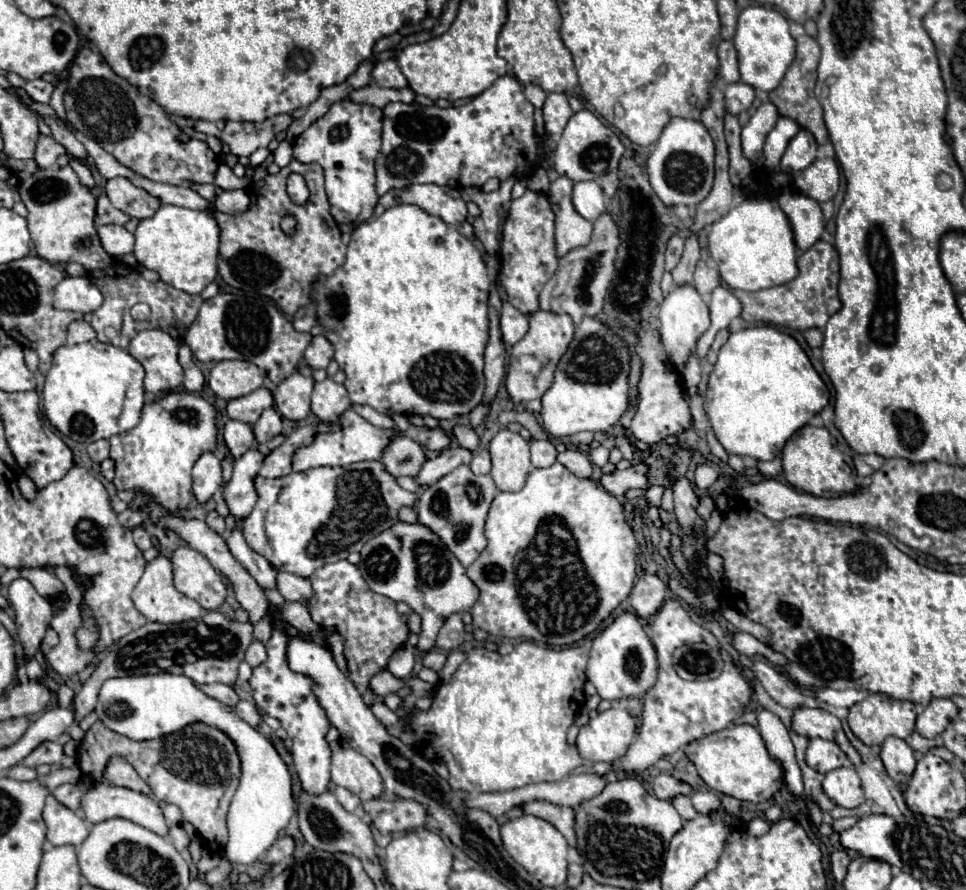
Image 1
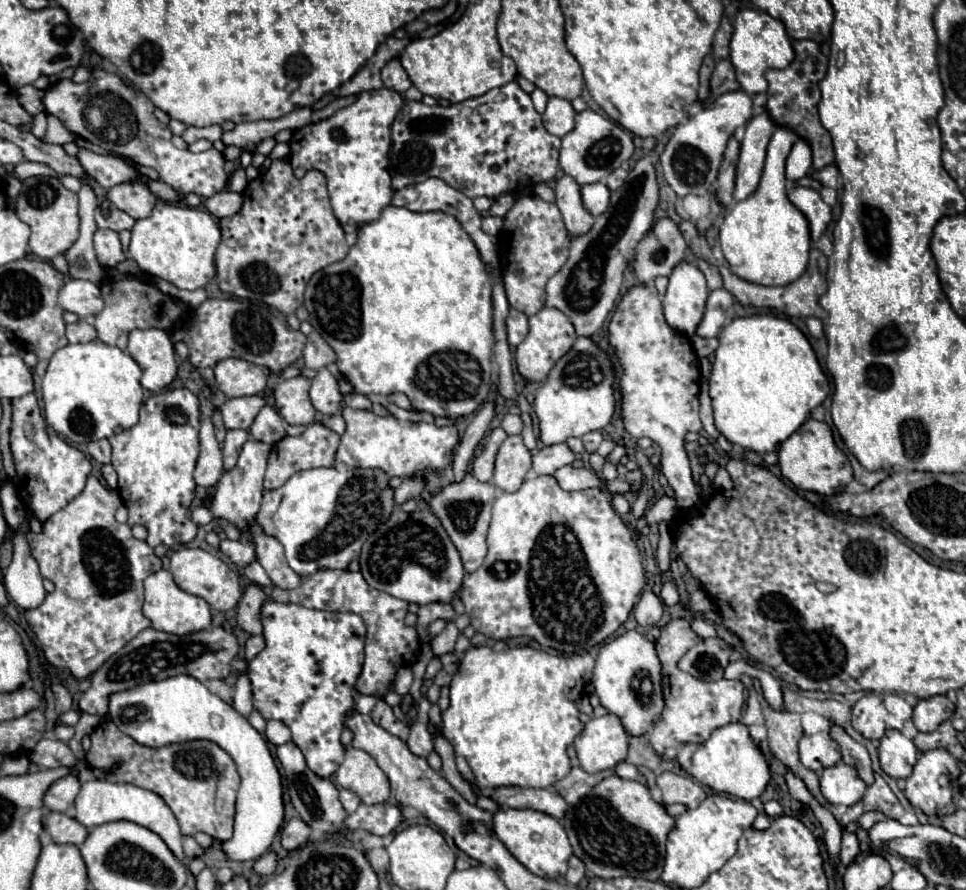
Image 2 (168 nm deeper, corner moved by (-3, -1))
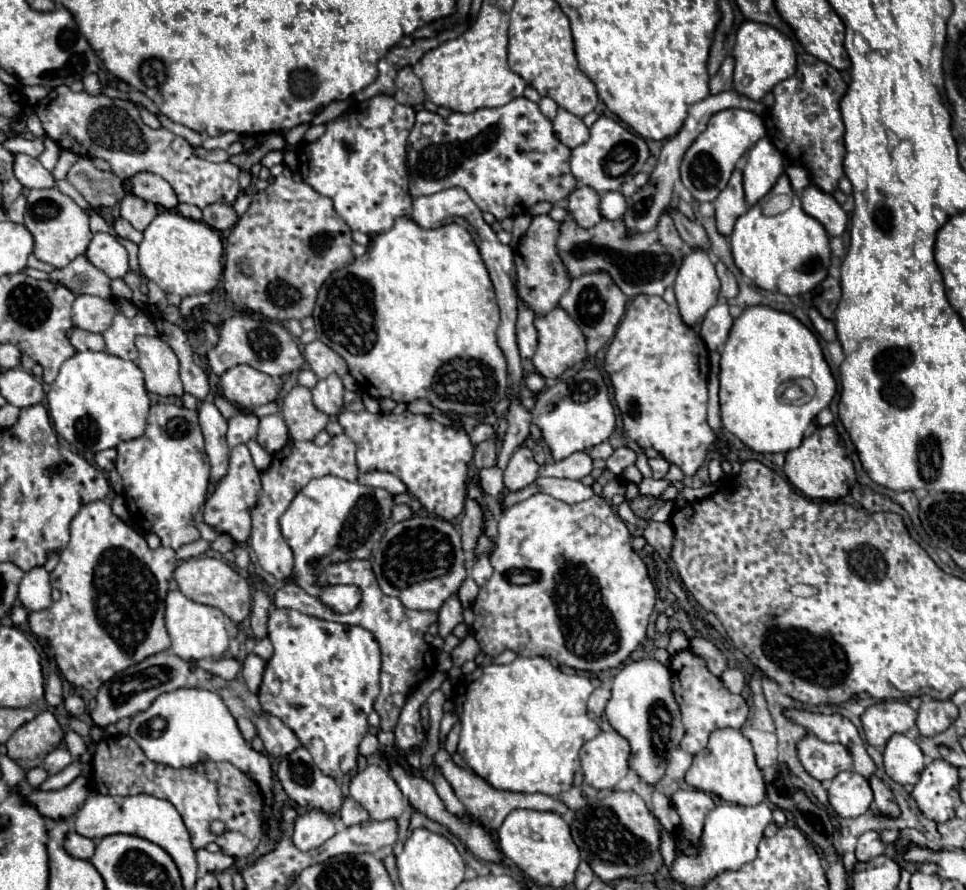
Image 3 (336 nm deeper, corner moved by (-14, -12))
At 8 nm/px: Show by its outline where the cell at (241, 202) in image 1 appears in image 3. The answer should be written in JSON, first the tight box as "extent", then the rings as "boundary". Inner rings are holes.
{"extent":[202,204,238,230],"boundary":[[[210,204],[202,212],[202,220],[214,230],[230,230],[238,222],[238,214],[230,204]]]}

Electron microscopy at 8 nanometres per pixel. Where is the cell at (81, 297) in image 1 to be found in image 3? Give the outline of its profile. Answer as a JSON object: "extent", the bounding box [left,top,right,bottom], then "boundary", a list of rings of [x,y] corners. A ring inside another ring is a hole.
{"extent":[72,296,116,332],"boundary":[[[76,296],[72,304],[72,322],[76,328],[88,330],[88,332],[104,332],[116,314],[116,304],[106,302],[98,296]]]}

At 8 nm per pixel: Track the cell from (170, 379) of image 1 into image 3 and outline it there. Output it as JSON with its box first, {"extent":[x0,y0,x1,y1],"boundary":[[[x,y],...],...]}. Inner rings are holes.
{"extent":[138,336,182,396],"boundary":[[[138,336],[138,366],[144,372],[146,390],[158,396],[182,396],[180,364],[174,350],[158,336]]]}

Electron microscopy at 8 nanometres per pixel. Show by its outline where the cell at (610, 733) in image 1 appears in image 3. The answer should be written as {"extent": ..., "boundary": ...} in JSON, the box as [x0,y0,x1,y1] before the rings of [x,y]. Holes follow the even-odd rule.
{"extent":[580,730,630,790],"boundary":[[[616,730],[600,732],[580,750],[584,782],[604,790],[614,788],[628,772],[630,744]]]}

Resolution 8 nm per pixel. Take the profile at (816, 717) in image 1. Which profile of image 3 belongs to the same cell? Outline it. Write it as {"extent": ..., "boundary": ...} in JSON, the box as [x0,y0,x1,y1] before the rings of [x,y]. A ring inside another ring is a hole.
{"extent":[870,776,898,816],"boundary":[[[870,776],[870,788],[874,792],[874,804],[878,810],[882,810],[882,814],[888,816],[898,816],[898,804],[894,802],[894,794],[890,792],[890,788],[886,788],[886,784],[878,778],[878,776]]]}

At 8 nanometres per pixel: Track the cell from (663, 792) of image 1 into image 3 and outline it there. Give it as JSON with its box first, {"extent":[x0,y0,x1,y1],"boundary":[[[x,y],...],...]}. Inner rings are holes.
{"extent":[672,790,716,846],"boundary":[[[676,790],[672,794],[672,806],[682,818],[678,836],[690,846],[696,844],[702,834],[706,814],[716,806],[714,800],[702,790]]]}

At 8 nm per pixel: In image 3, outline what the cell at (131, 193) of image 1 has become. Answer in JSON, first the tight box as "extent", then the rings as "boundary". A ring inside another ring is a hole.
{"extent":[120,194,158,230],"boundary":[[[132,194],[122,198],[122,202],[120,202],[120,216],[126,218],[136,230],[146,230],[148,224],[156,218],[156,214],[158,214],[156,204],[140,200]]]}

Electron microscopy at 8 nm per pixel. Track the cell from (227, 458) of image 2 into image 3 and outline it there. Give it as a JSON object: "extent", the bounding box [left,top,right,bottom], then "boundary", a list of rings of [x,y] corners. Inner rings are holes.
{"extent":[204,444,262,542],"boundary":[[[246,444],[234,446],[230,450],[230,468],[228,468],[228,474],[218,482],[214,494],[206,500],[204,522],[210,524],[210,526],[214,526],[218,532],[230,534],[236,542],[248,540],[248,536],[250,536],[250,508],[256,504],[260,490],[262,490],[260,474],[258,474],[258,470],[252,464],[250,450],[246,448]]]}

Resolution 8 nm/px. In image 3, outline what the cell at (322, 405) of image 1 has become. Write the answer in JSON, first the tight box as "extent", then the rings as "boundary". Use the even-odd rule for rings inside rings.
{"extent":[312,376,344,416],"boundary":[[[328,376],[328,378],[320,380],[316,384],[316,388],[312,388],[312,392],[316,392],[314,404],[320,412],[324,412],[328,416],[338,416],[342,412],[344,386],[342,386],[342,380],[338,376]]]}

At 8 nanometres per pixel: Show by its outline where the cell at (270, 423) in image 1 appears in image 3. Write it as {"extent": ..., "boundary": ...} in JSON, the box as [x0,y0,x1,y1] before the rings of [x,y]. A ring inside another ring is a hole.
{"extent":[256,414,290,454],"boundary":[[[270,414],[270,416],[260,418],[260,428],[258,428],[256,442],[260,442],[260,446],[266,452],[270,452],[270,454],[280,452],[288,444],[288,440],[290,440],[288,428],[286,428],[280,414]]]}

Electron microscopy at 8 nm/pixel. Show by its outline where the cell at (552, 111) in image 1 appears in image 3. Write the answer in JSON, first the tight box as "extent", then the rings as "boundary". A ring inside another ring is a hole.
{"extent":[554,108,590,150],"boundary":[[[558,108],[558,116],[554,118],[554,132],[558,136],[558,140],[568,146],[570,150],[584,144],[590,136],[590,130],[586,128],[586,124],[582,122],[582,118],[566,112],[564,108]]]}

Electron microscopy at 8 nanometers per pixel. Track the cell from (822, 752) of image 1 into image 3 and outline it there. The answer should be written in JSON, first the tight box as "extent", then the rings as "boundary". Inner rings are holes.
{"extent":[798,734,852,782],"boundary":[[[806,734],[798,742],[798,758],[806,772],[820,782],[852,768],[852,756],[846,746],[822,742],[814,734]]]}

